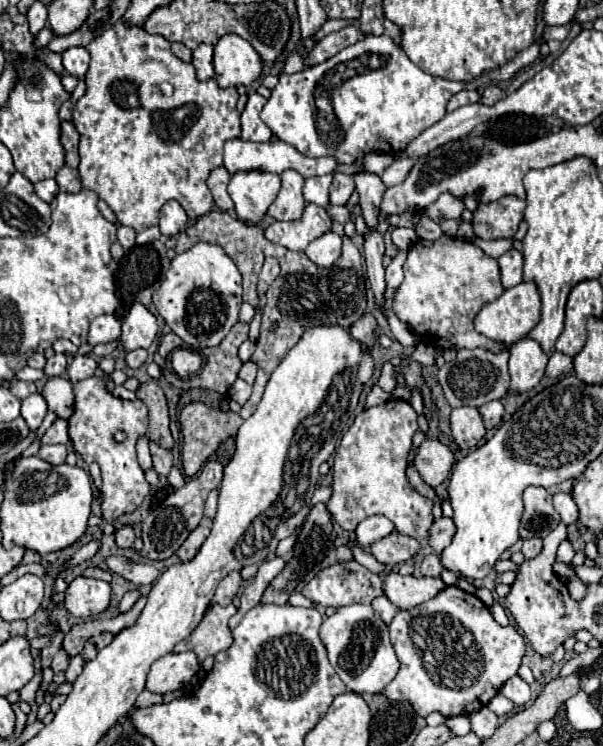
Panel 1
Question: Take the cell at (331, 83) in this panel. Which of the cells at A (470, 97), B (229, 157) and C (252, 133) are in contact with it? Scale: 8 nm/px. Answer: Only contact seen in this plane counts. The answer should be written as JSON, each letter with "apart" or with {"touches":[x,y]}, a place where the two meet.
{"A":{"touches":[456,93]},"B":{"touches":[308,154]},"C":{"touches":[262,119]}}

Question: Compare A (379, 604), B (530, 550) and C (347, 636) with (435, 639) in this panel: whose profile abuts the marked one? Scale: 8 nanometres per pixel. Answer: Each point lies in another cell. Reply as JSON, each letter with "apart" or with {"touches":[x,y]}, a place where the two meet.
{"A":{"touches":[393,617]},"B":"apart","C":{"touches":[396,657]}}

